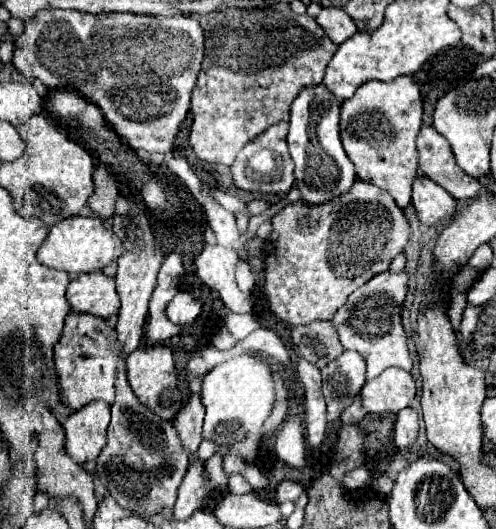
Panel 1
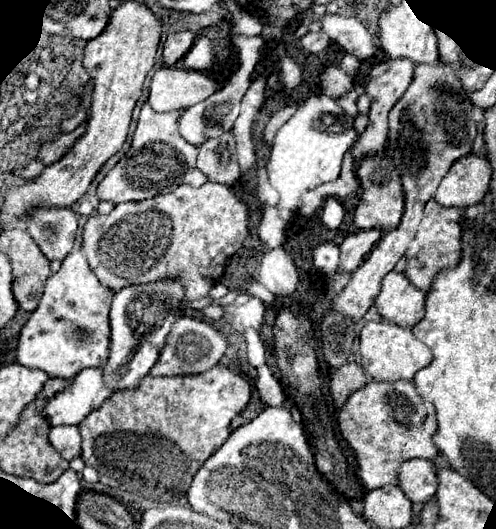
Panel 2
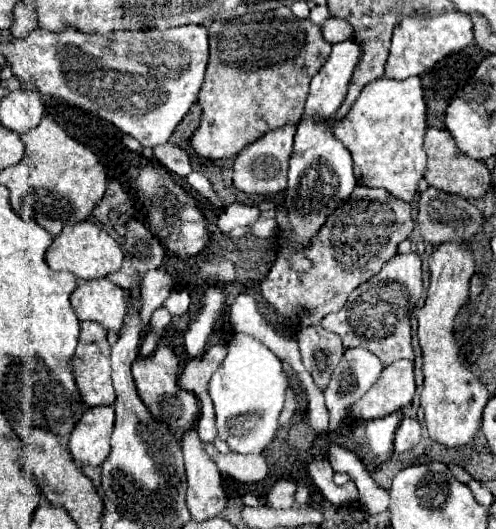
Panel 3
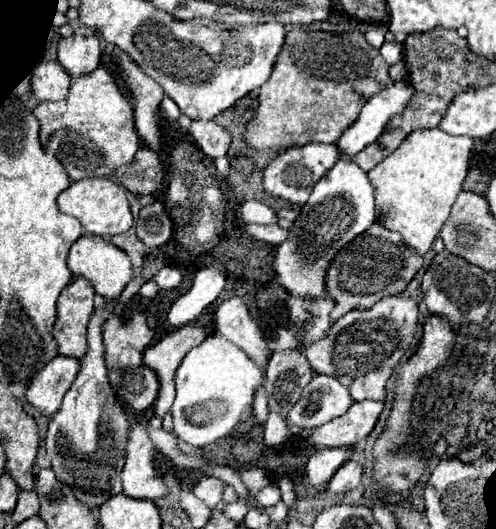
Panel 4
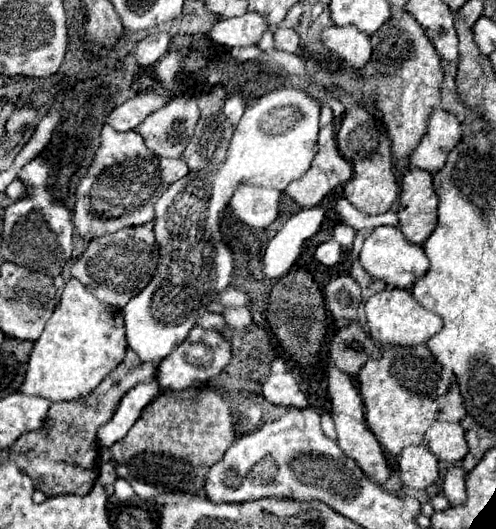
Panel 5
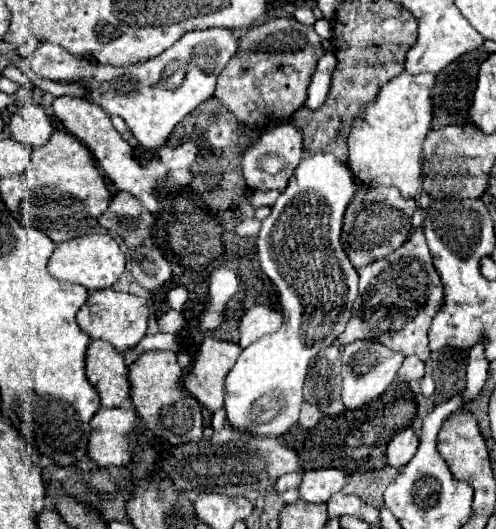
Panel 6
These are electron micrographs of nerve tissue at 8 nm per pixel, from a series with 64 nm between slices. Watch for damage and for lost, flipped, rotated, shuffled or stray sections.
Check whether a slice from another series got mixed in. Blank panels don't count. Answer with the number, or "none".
none

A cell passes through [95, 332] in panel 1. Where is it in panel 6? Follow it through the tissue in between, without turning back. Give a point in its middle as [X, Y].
[106, 368]

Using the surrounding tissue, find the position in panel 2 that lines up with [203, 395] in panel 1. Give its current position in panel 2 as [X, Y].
[345, 166]

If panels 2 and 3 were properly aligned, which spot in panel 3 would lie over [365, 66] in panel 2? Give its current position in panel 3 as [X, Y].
[228, 494]

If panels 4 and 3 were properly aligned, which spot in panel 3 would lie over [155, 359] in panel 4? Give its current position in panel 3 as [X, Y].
[188, 383]

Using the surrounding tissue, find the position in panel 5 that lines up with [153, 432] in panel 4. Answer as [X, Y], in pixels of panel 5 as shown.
[341, 96]

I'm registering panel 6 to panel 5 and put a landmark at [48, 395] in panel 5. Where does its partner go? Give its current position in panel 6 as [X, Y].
[401, 81]

